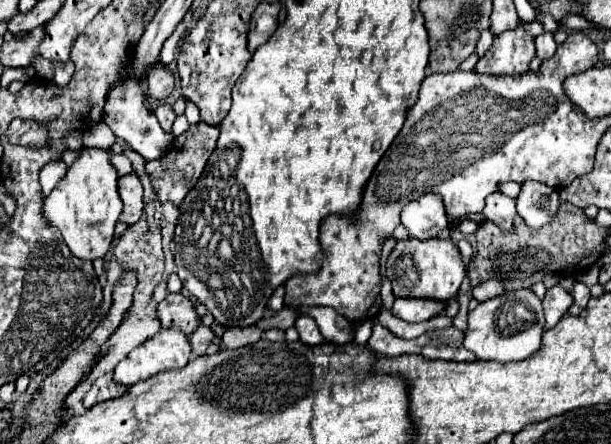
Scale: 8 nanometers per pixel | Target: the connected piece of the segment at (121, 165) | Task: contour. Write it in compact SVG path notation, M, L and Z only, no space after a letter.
M110 156L110 162L112 162L112 166L116 166L116 172L120 176L132 172L132 164L130 164L130 160L126 156Z

